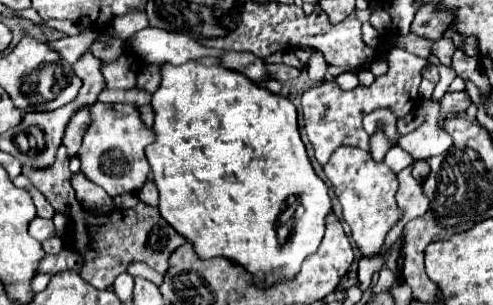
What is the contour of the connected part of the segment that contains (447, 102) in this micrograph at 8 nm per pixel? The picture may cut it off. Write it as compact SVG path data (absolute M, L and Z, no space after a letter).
M462 90L462 92L446 92L444 98L440 100L440 106L442 106L442 110L440 110L442 112L440 114L440 124L444 122L446 116L464 112L470 104L472 104L472 100L470 100L470 96L468 96L466 90Z

